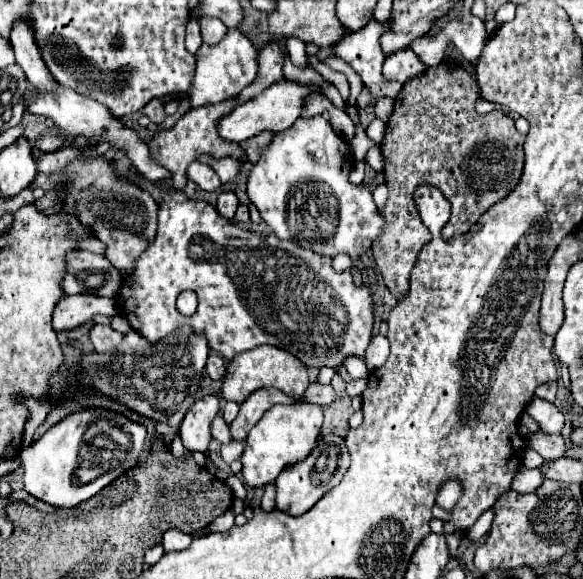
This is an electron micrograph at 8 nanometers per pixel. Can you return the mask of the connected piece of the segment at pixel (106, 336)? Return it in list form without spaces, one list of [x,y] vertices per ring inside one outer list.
[[[94,325],[90,329],[90,341],[96,351],[114,351],[122,341],[122,333],[114,331],[110,325]]]

